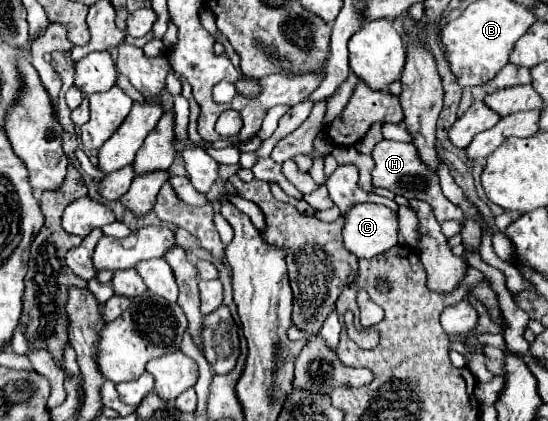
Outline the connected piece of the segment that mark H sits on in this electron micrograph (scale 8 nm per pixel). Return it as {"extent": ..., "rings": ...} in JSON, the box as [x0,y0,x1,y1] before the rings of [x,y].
{"extent":[372,140,466,222],"rings":[[[382,140],[374,146],[372,150],[372,158],[374,158],[374,170],[372,170],[372,186],[376,188],[386,188],[390,192],[394,192],[396,196],[404,196],[408,200],[418,198],[424,200],[432,206],[434,216],[438,222],[446,222],[446,220],[456,220],[456,222],[464,222],[466,216],[464,212],[452,204],[440,190],[440,180],[438,176],[428,170],[422,160],[418,158],[418,152],[414,148],[414,144],[404,144],[404,142],[394,142],[394,140]]]}

